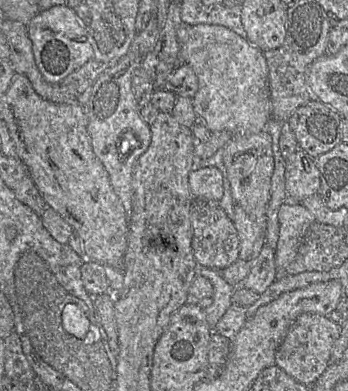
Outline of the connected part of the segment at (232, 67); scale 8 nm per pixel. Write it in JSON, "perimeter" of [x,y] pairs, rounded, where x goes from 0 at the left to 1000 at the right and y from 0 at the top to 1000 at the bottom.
{"perimeter":[[[563,61],[546,69],[534,105],[517,115],[514,143],[526,153],[529,164],[543,166],[555,176],[569,199],[569,230],[552,251],[552,266],[566,299],[580,307],[580,312],[598,325],[606,338],[647,332],[661,338],[670,348],[684,348],[733,343],[753,332],[764,332],[764,317],[779,302],[779,256],[770,207],[773,182],[756,130],[718,113],[707,97],[687,92],[652,69],[612,61]]]}

